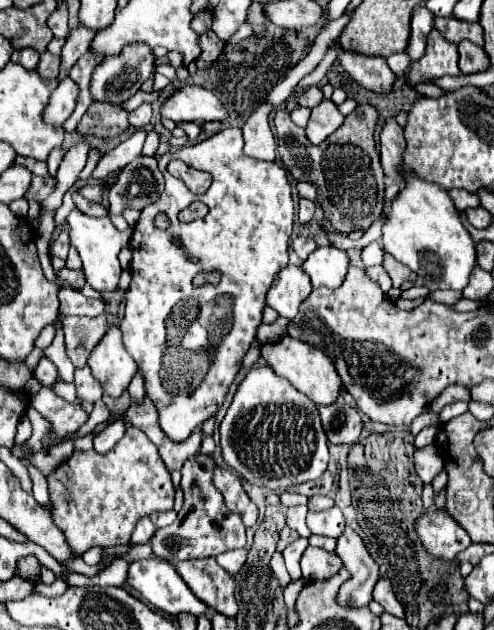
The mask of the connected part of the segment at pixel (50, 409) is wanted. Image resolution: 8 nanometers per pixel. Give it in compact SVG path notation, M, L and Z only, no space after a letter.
M42 387L36 395L32 395L30 407L52 423L54 439L62 439L64 435L78 431L88 419L88 413L80 405L58 397L52 387Z

